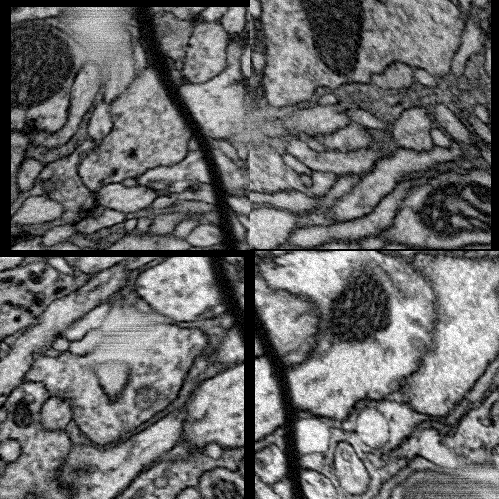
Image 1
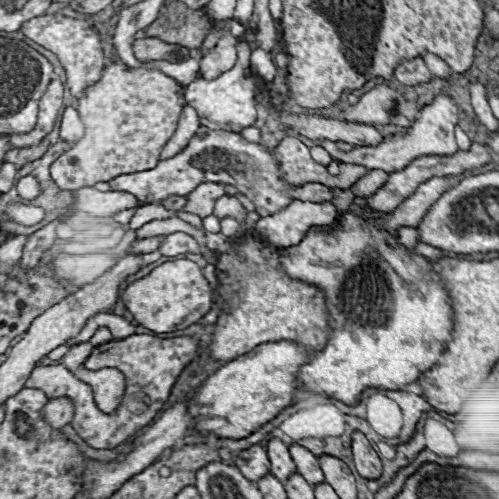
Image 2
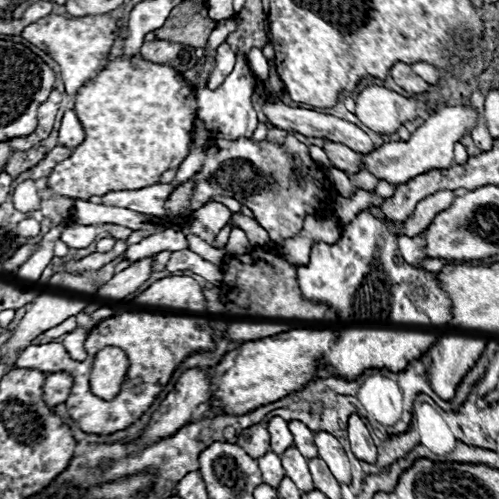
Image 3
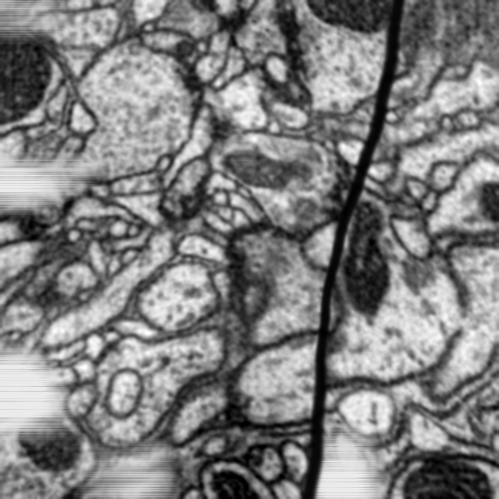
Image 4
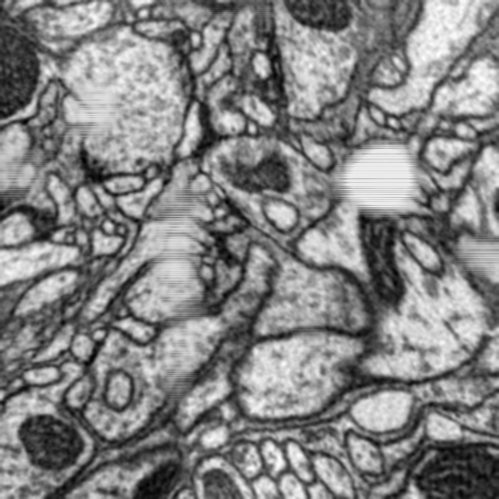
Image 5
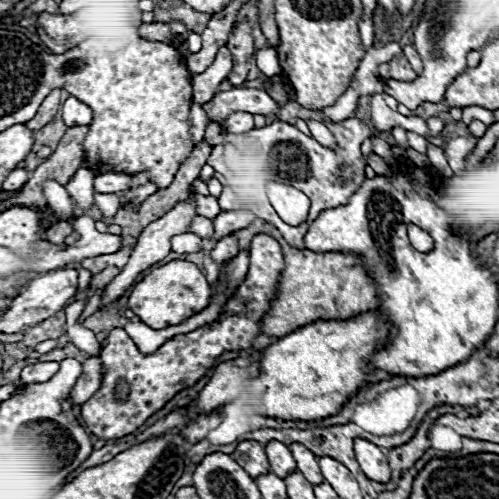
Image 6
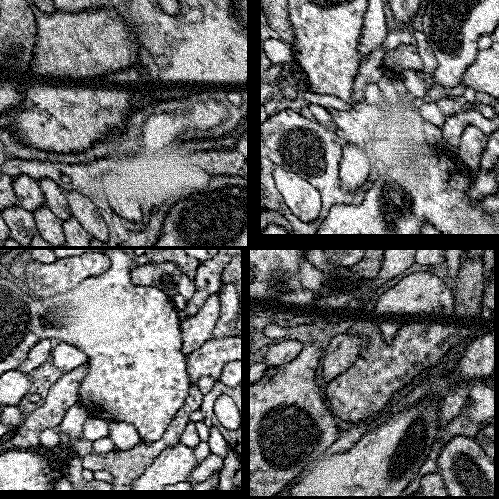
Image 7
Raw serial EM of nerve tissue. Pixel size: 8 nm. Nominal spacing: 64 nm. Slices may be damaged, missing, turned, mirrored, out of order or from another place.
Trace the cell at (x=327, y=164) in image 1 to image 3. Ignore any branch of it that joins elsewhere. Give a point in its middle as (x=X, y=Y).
(x=432, y=148)

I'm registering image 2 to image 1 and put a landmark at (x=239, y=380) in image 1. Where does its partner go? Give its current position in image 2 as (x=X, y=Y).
(x=224, y=380)

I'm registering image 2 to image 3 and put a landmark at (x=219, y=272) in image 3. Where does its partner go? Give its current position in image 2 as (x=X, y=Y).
(x=216, y=254)

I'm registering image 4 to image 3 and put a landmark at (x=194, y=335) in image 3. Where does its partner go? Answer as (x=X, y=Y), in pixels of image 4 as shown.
(x=199, y=354)

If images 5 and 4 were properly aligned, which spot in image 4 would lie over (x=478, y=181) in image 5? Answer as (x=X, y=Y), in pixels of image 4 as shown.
(x=477, y=172)

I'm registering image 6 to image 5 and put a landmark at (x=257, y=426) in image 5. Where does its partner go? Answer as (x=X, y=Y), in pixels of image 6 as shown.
(x=262, y=427)

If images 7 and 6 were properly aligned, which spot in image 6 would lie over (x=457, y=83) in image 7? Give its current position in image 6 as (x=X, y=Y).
(x=446, y=96)

